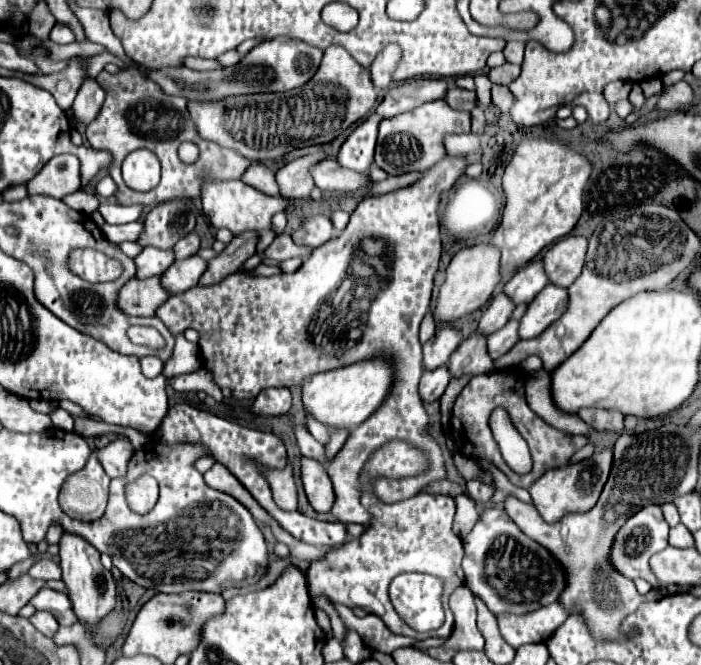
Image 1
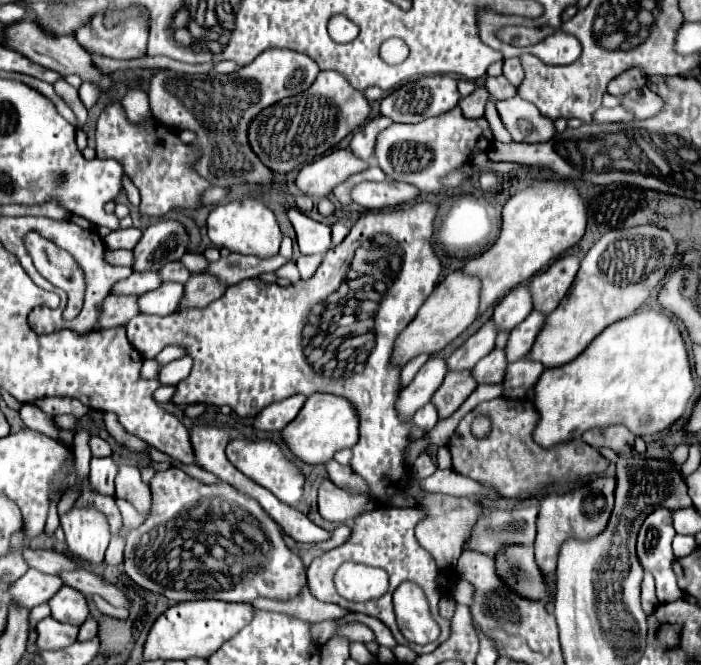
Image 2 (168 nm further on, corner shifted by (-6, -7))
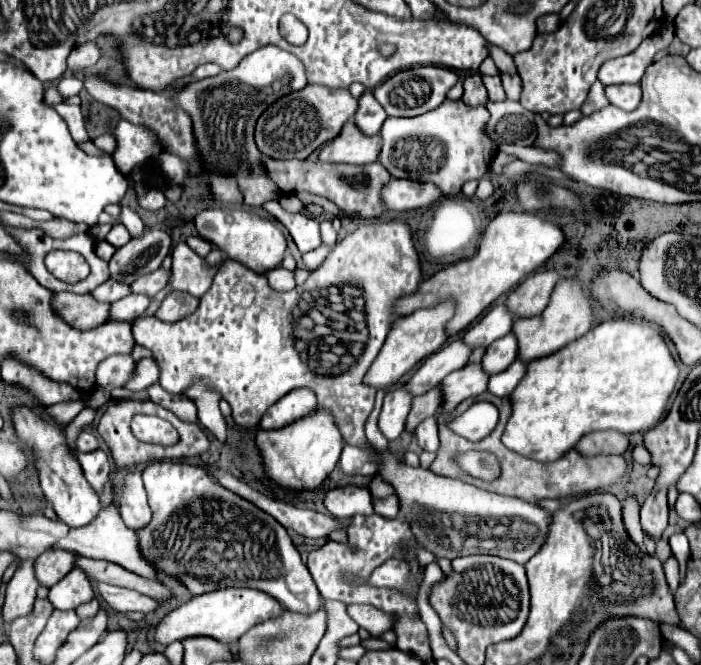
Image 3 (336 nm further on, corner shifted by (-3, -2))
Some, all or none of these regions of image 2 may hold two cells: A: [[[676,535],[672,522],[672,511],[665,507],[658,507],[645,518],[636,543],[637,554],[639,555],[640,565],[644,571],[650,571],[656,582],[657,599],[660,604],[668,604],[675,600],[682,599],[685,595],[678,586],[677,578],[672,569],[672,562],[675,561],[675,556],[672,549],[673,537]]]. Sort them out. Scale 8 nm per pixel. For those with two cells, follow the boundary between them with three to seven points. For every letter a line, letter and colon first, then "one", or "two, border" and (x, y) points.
A: one

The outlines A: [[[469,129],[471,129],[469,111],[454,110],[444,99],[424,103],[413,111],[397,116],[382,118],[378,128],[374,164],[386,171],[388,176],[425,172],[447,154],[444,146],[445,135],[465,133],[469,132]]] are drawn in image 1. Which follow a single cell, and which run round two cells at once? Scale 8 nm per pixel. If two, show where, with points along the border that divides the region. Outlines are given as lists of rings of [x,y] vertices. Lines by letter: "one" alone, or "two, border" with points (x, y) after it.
A: one

